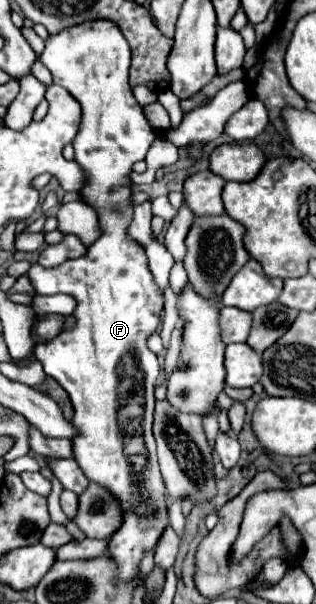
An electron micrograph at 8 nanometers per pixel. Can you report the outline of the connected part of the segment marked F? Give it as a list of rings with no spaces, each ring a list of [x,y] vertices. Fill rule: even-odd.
[[[85,21],[49,35],[45,39],[41,61],[51,71],[53,83],[65,87],[81,103],[81,125],[73,141],[75,161],[87,175],[87,185],[81,193],[83,199],[99,213],[103,235],[87,249],[83,257],[65,261],[59,265],[59,269],[43,269],[35,263],[27,271],[37,295],[67,293],[77,299],[77,309],[73,313],[77,317],[75,329],[69,329],[57,335],[51,343],[45,343],[41,349],[35,349],[35,357],[43,363],[45,373],[69,393],[73,403],[73,425],[79,429],[79,435],[73,439],[75,461],[89,481],[105,485],[125,509],[123,527],[109,539],[107,553],[117,557],[123,577],[133,577],[135,569],[139,569],[143,551],[157,545],[159,533],[163,531],[163,525],[167,525],[167,509],[155,507],[155,499],[165,503],[165,483],[161,479],[155,439],[151,433],[155,403],[153,389],[161,367],[157,363],[157,355],[147,347],[147,337],[157,331],[159,325],[163,295],[149,271],[143,247],[127,235],[127,225],[133,217],[133,209],[129,207],[129,173],[135,161],[145,159],[147,149],[157,139],[157,133],[149,127],[141,105],[131,93],[131,51],[115,21]],[[123,357],[135,359],[145,383],[143,439],[148,465],[143,471],[133,471],[133,465],[125,455],[123,433],[119,431],[117,423],[121,383],[117,367]],[[139,504],[144,504],[144,515],[143,509],[133,509],[141,506]]]

